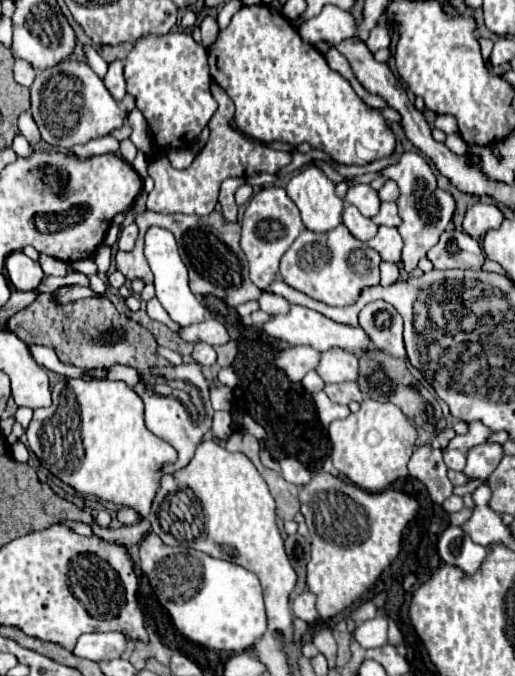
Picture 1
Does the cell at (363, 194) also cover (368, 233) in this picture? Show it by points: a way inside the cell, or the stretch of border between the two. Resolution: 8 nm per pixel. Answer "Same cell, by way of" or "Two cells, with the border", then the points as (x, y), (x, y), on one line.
Two cells, with the border (346, 203), (355, 205), (360, 210), (360, 213), (362, 213), (362, 215), (372, 218)

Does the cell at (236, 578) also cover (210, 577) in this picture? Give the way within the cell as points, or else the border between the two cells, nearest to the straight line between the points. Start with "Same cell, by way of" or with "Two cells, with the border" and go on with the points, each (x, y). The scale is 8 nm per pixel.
Same cell, by way of (223, 576)

